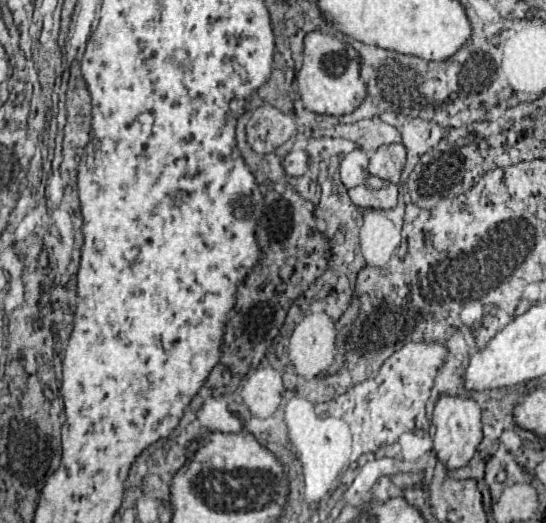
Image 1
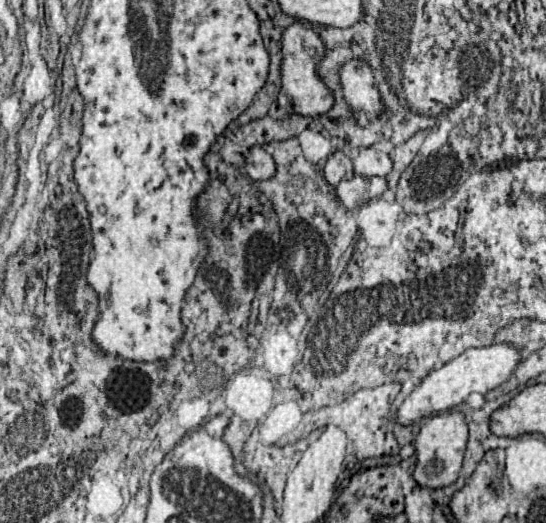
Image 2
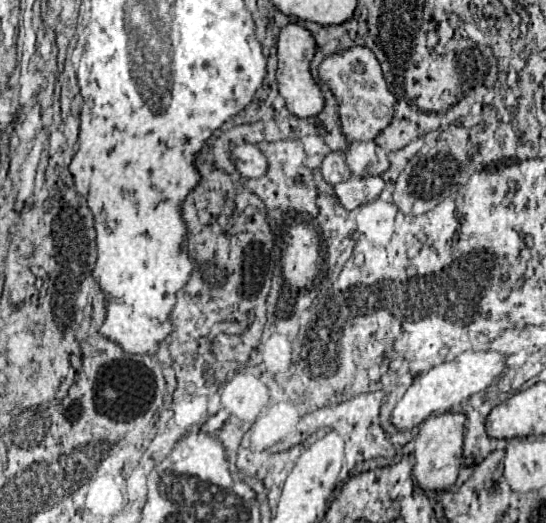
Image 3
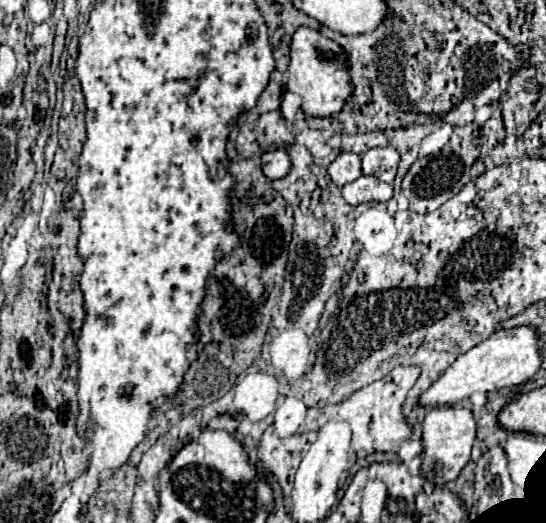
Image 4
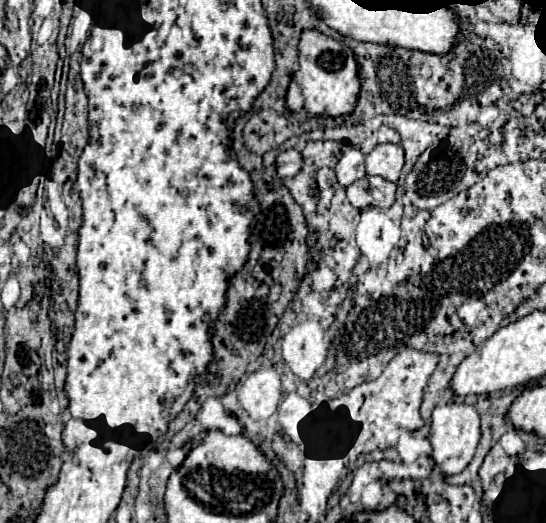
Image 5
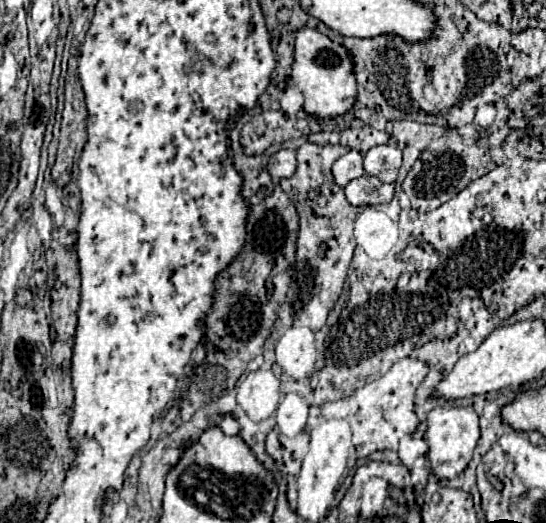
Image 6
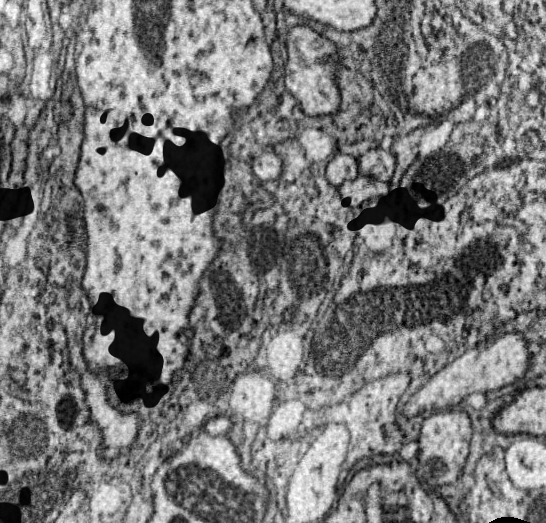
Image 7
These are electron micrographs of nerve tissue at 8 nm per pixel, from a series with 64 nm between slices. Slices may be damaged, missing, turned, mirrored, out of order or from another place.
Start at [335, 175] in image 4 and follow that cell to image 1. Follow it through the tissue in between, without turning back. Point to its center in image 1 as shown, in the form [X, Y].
[354, 169]

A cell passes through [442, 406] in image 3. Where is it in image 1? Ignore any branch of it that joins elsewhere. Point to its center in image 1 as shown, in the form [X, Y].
[530, 347]

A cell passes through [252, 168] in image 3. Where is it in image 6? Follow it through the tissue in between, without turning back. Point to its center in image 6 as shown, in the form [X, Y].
[283, 165]

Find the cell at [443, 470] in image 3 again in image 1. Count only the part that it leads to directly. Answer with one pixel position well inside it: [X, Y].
[457, 420]

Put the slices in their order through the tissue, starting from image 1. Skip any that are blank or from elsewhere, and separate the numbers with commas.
1, 5, 6, 4, 7, 2, 3

